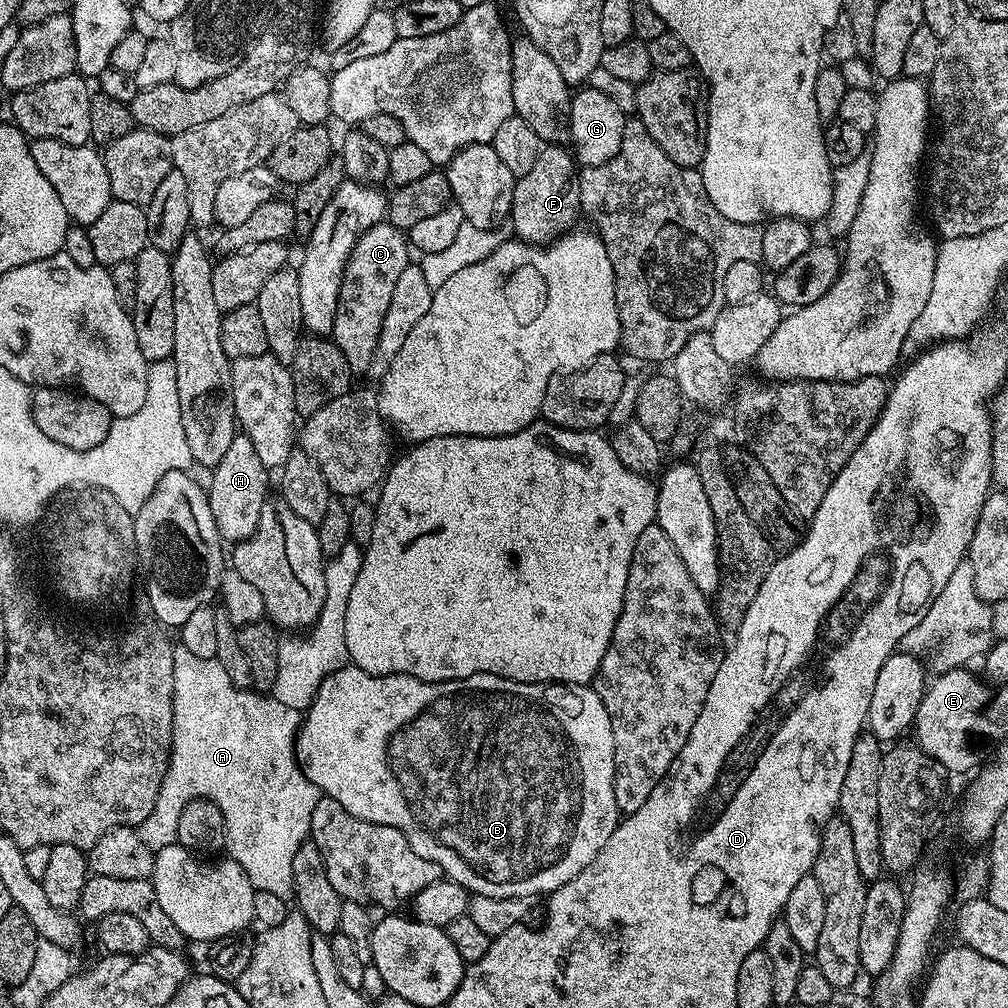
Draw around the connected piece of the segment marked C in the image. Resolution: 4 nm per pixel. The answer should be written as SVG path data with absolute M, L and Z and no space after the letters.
M387 222L375 224L370 230L358 238L354 250L348 259L348 265L342 278L342 290L338 294L338 314L334 314L334 330L331 339L335 340L338 350L346 354L346 362L352 367L353 373L367 373L370 362L374 358L374 350L378 346L378 333L382 330L382 318L386 318L386 310L390 307L390 297L394 295L394 285L402 270L410 262L410 245L401 229Z

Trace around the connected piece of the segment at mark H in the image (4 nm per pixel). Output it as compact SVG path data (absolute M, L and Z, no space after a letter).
M237 434L230 442L230 447L222 457L222 462L218 462L218 466L211 469L210 476L212 476L212 481L207 481L206 491L210 502L210 514L214 514L214 526L218 526L221 540L232 546L239 544L242 540L248 540L250 534L258 530L258 518L262 518L262 506L270 499L270 492L268 492L270 469L262 462L262 458L258 458L250 438Z

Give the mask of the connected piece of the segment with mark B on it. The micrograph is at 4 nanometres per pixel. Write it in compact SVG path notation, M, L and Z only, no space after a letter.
M355 666L339 668L337 672L324 679L314 702L306 709L306 715L300 725L300 734L296 737L296 760L303 767L304 772L310 778L310 782L314 782L314 786L320 789L323 795L342 802L342 806L347 812L362 818L366 822L378 822L382 826L394 826L404 835L406 842L410 842L414 854L422 854L422 858L426 858L439 866L441 873L447 879L458 882L463 888L467 888L469 893L477 896L493 896L494 898L530 896L539 898L540 895L543 897L545 894L551 894L566 882L570 882L570 878L578 875L596 857L598 850L602 850L602 846L606 846L606 838L610 838L610 834L614 834L617 824L622 819L622 814L614 802L614 730L610 730L610 714L606 714L606 706L602 706L602 698L596 693L595 687L587 684L527 684L526 682L514 682L510 678L502 678L489 672L479 672L470 678L462 678L461 680L447 680L446 682L431 684L413 676L372 676L366 670Z

